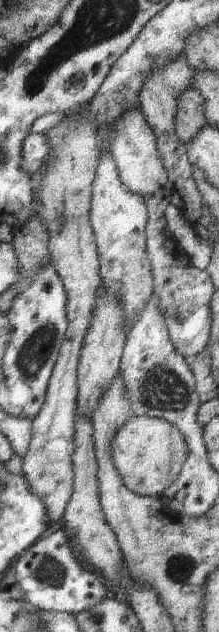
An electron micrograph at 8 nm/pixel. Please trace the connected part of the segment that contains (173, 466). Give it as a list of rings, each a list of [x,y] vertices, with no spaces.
[[[138,416],[121,425],[111,441],[110,453],[122,483],[131,492],[157,498],[177,478],[188,448],[176,426],[163,419]]]

